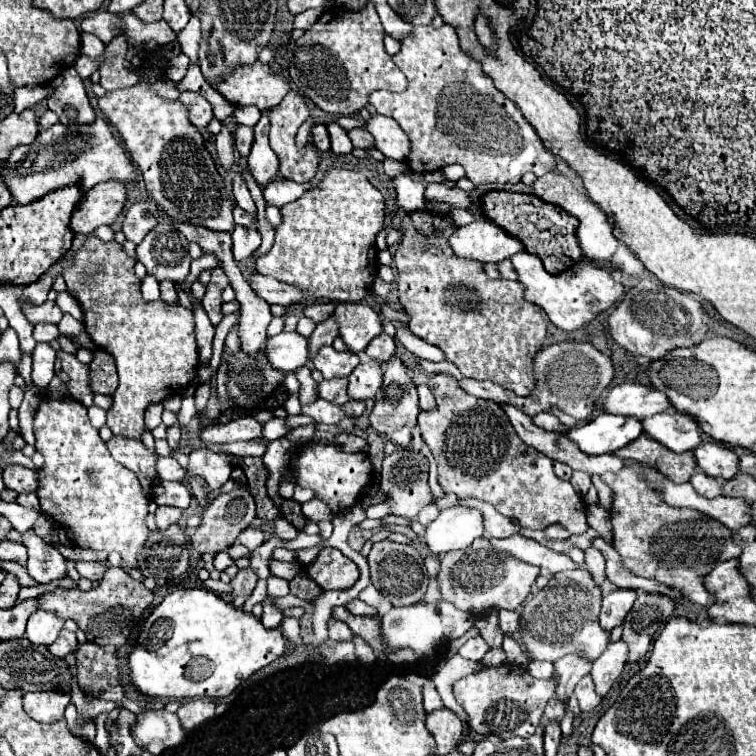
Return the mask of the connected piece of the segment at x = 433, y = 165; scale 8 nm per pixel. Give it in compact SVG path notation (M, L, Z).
M433 25L415 27L413 37L401 41L401 51L393 57L393 61L409 79L409 87L403 93L375 91L369 97L369 103L377 109L379 115L395 119L401 125L401 129L409 135L413 147L407 157L407 165L415 173L437 171L445 165L459 163L465 167L469 181L473 181L475 185L483 185L519 183L521 177L529 171L535 173L535 177L543 177L543 173L555 169L557 159L551 153L547 153L535 129L527 123L517 105L513 105L513 101L509 101L501 91L495 89L493 81L485 77L481 65L477 65L473 57L461 51L455 29L451 29L449 25L443 25L439 29L435 29Z

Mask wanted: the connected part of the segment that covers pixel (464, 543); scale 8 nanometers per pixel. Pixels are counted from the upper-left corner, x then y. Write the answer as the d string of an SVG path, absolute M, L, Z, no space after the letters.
M455 505L443 509L439 517L427 527L423 541L431 553L441 555L469 547L483 535L483 515L477 509Z

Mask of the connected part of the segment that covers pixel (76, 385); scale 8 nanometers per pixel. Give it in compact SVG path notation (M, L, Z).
M59 351L57 355L61 357L61 369L69 375L66 385L71 396L85 407L91 407L95 393L89 381L89 365L81 365L75 355L69 355L65 351Z

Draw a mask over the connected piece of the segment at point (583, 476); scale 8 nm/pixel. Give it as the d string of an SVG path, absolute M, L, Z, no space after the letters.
M575 471L569 481L571 481L571 485L575 487L575 491L577 491L579 495L585 495L587 489L589 489L589 485L591 485L589 475L587 475L587 473L581 473L581 471Z

